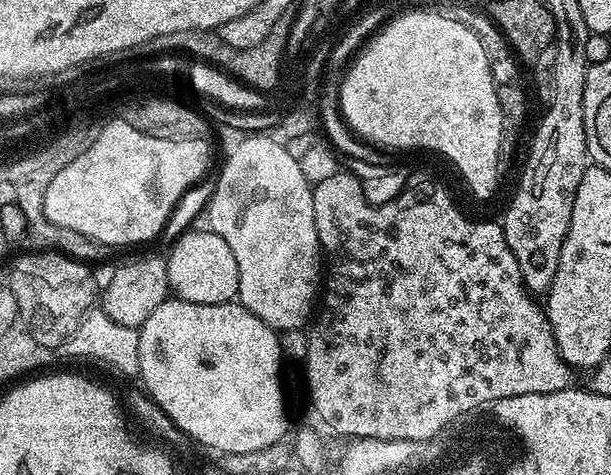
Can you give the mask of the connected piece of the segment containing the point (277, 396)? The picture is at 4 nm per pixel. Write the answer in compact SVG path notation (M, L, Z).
M171 296L149 312L149 320L137 331L140 342L137 374L143 377L143 390L195 444L220 450L219 454L224 456L257 452L257 448L265 448L286 435L283 433L287 430L287 410L283 407L283 386L279 383L279 365L284 365L285 359L279 347L279 334L238 301L206 306Z

